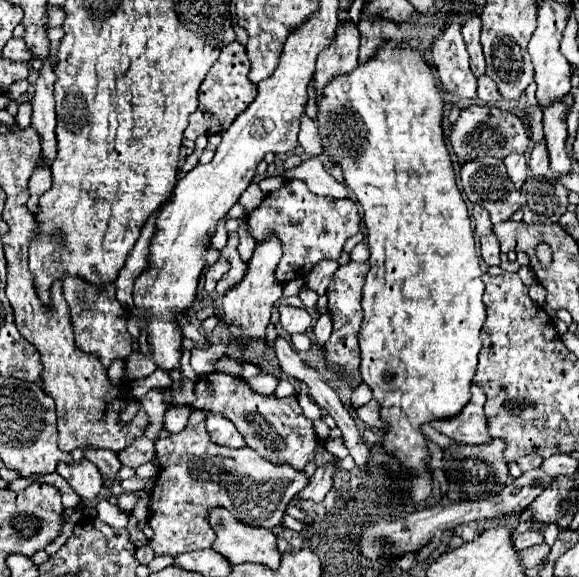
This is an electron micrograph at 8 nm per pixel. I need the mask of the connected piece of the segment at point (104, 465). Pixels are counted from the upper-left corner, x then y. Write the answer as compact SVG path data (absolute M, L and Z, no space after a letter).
M85 448L83 450L85 458L89 458L93 464L97 464L97 468L101 470L101 476L107 480L115 480L117 470L121 468L121 462L117 460L115 452L109 452L105 448Z

